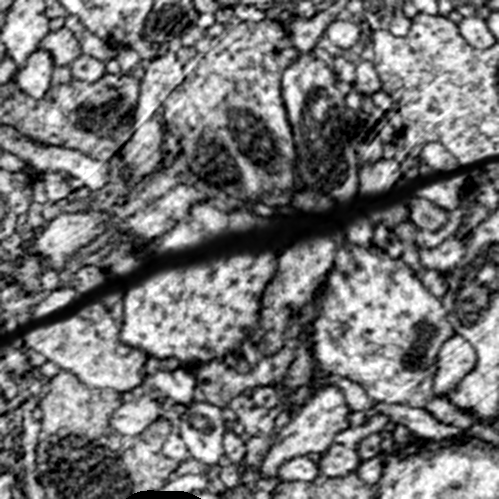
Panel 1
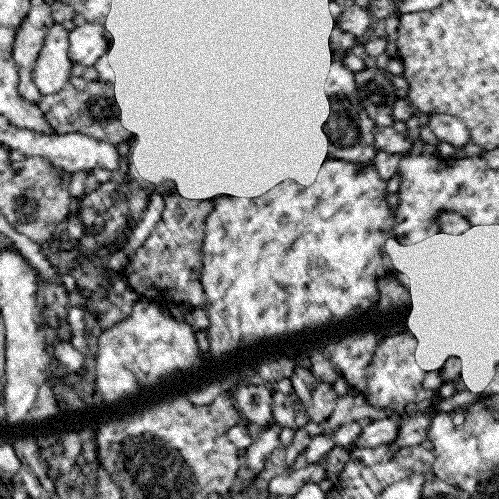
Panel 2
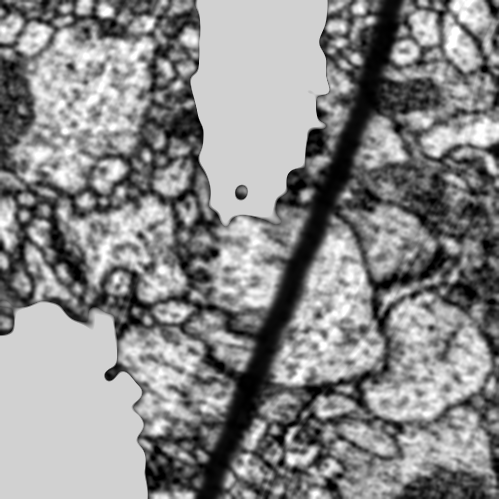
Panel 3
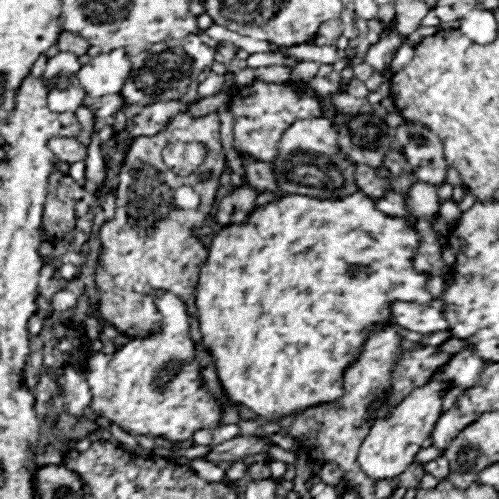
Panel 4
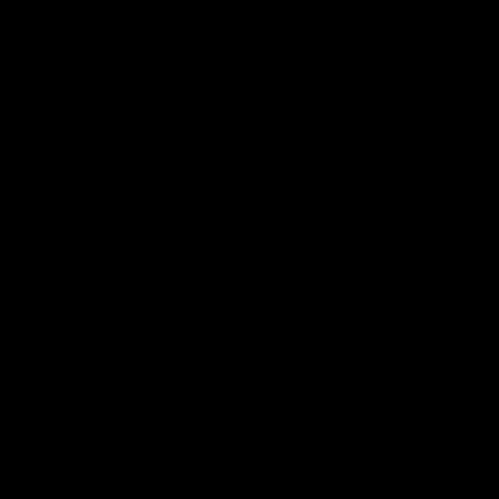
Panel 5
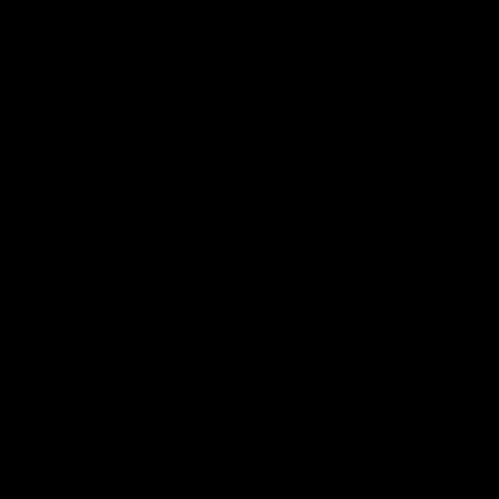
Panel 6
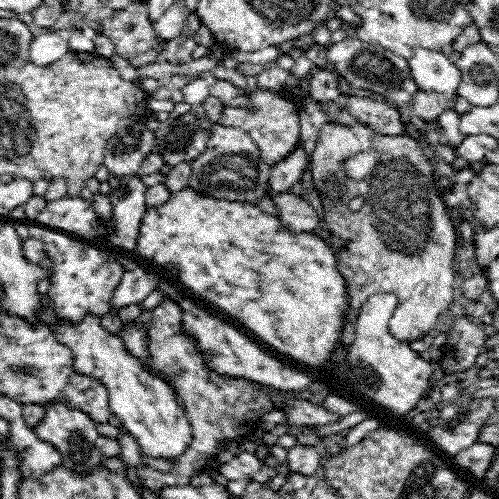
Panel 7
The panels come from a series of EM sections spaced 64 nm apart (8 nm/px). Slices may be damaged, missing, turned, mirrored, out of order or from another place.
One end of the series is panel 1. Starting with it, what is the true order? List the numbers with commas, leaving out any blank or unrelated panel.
1, 3, 2, 4, 7

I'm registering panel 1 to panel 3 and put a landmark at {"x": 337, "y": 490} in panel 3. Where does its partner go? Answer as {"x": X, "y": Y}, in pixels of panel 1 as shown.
{"x": 169, "y": 472}

